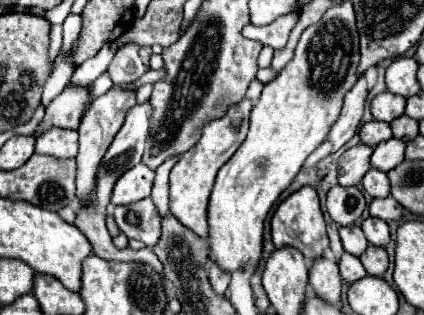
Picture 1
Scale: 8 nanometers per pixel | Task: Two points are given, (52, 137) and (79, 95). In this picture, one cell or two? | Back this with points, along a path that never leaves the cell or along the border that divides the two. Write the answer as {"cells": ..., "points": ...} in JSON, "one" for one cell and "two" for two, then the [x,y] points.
{"cells":"two","points":[[35,136],[38,136],[39,132],[46,130],[48,127],[63,127],[77,130]]}

